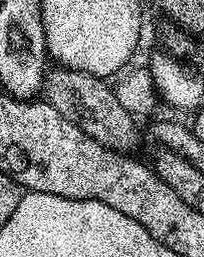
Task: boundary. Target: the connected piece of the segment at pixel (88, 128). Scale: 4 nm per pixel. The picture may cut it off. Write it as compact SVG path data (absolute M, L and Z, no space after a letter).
M54 68L47 73L44 87L45 101L60 112L68 120L72 120L92 140L100 140L108 148L112 148L121 154L130 154L138 146L138 126L135 115L128 112L117 99L115 87L107 79L97 78L88 72L79 70L67 70L65 68Z

